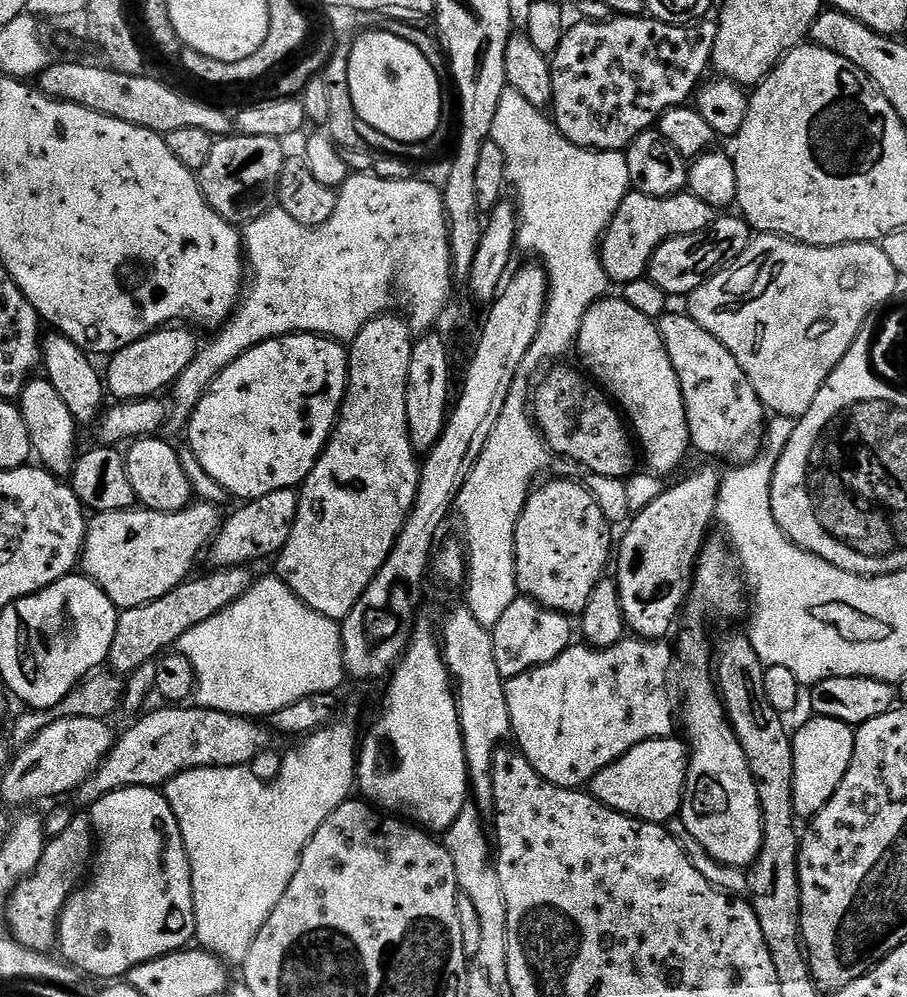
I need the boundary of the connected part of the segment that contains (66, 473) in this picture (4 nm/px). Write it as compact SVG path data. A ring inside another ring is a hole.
M33 378L20 392L18 407L32 439L35 459L52 475L61 478L71 477L72 469L75 468L78 459L78 447L76 448L78 425L74 414L70 414L70 409L66 407L66 402L62 402L58 390L54 390L54 386L47 378L40 380Z

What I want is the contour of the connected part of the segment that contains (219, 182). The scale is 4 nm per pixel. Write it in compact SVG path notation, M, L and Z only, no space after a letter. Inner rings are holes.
M229 134L216 140L210 159L198 174L206 202L227 224L243 226L262 218L274 207L280 195L285 145L274 138Z

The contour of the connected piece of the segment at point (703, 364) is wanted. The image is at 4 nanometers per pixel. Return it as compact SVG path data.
M669 310L660 317L658 327L660 337L666 346L666 354L670 354L670 362L674 366L674 374L678 374L678 386L682 390L682 398L686 406L686 422L688 423L688 438L693 449L696 448L704 456L717 456L720 460L729 460L729 465L735 466L750 462L758 455L764 445L764 430L766 427L766 409L754 386L750 386L750 378L738 366L738 358L714 338L694 318L683 311Z

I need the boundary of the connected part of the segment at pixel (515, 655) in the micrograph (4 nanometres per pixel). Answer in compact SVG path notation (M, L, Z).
M517 595L516 600L510 602L506 614L498 618L490 631L494 642L494 659L505 678L554 662L554 658L558 658L574 644L574 624L569 617L562 612L555 612L552 608L544 608L538 602L521 595Z

